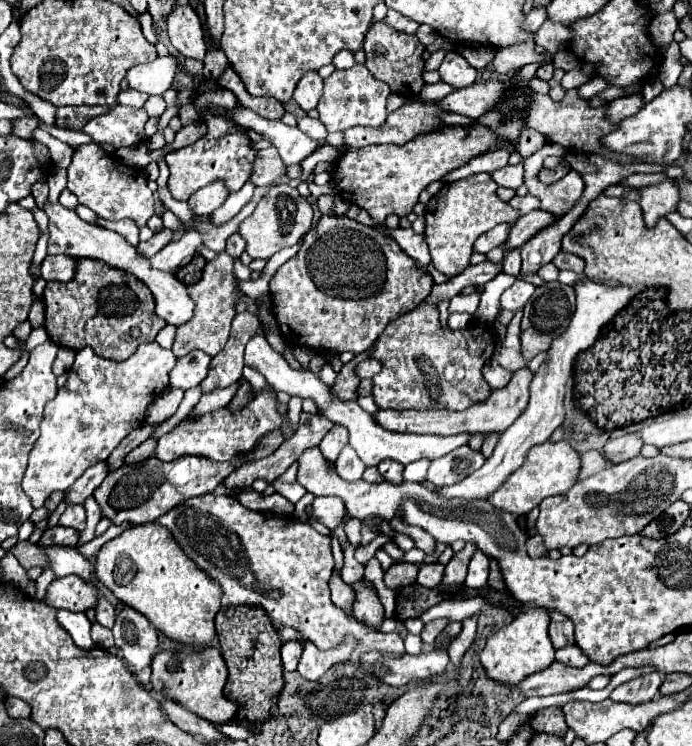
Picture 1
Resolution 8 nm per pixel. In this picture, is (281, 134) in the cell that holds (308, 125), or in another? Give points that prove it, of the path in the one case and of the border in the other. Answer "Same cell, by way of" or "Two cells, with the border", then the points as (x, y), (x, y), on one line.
Two cells, with the border (297, 127), (300, 128), (300, 130), (304, 132), (304, 134), (307, 134), (309, 137), (312, 137), (313, 139), (315, 139), (317, 143), (320, 144)

